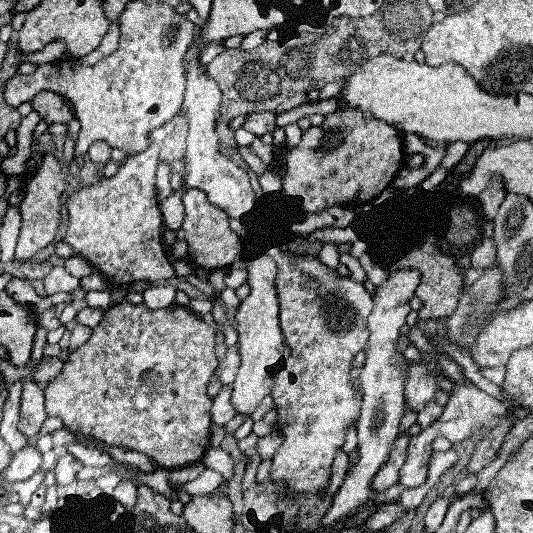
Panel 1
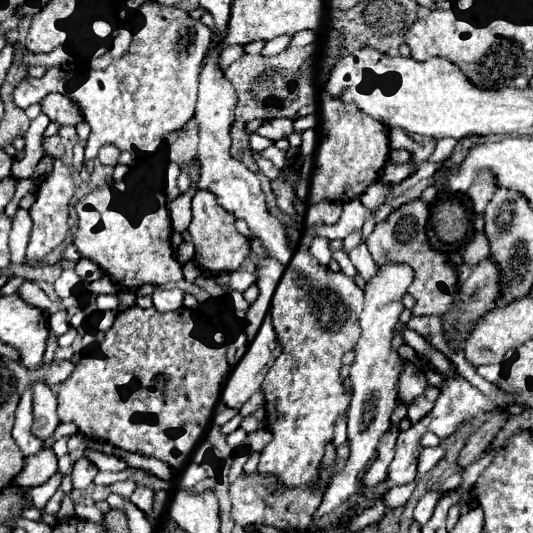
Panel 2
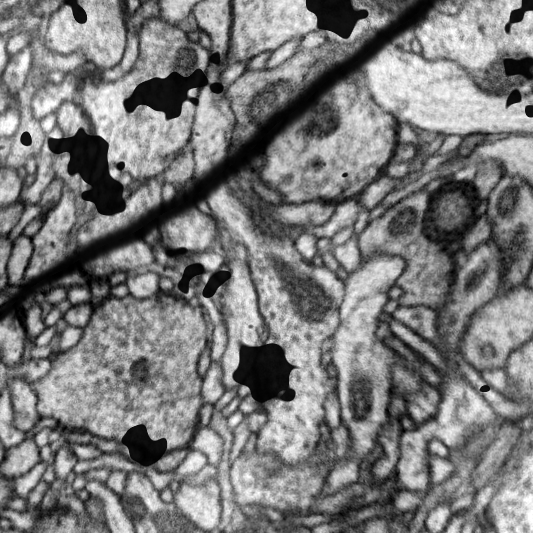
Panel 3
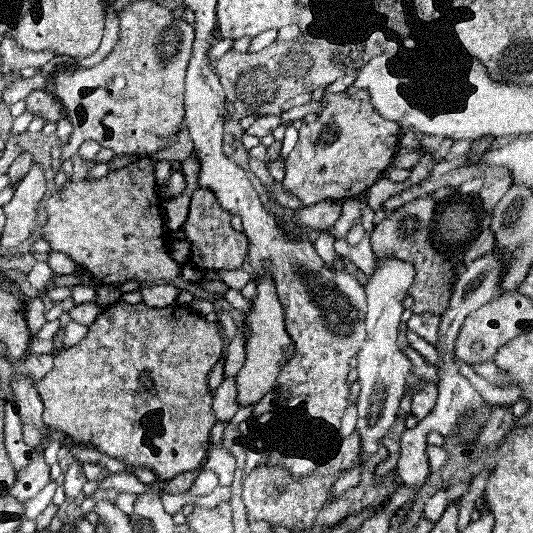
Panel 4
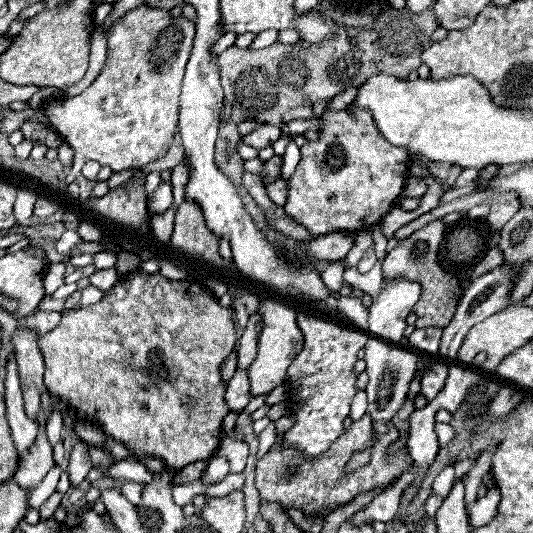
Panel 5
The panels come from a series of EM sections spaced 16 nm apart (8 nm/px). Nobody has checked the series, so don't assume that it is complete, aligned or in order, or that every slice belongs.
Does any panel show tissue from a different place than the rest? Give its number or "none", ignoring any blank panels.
none

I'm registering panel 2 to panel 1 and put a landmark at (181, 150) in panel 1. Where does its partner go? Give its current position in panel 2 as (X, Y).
(191, 154)

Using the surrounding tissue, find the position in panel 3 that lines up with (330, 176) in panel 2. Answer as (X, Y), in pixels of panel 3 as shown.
(329, 174)

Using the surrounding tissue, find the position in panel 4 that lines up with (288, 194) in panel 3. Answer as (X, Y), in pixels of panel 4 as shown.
(302, 199)

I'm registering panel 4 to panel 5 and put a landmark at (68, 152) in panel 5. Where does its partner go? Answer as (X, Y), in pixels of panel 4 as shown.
(68, 127)

